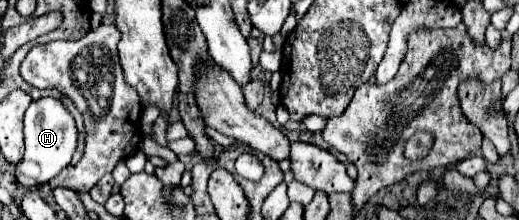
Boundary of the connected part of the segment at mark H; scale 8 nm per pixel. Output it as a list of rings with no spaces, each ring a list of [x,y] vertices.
[[[41,98],[29,104],[25,112],[25,156],[17,164],[17,180],[21,186],[45,184],[69,166],[79,142],[79,130],[73,114],[59,98]]]

